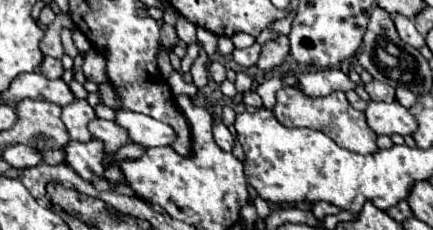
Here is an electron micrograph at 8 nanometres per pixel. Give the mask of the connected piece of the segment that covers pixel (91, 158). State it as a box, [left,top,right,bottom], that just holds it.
[64,141,106,179]

